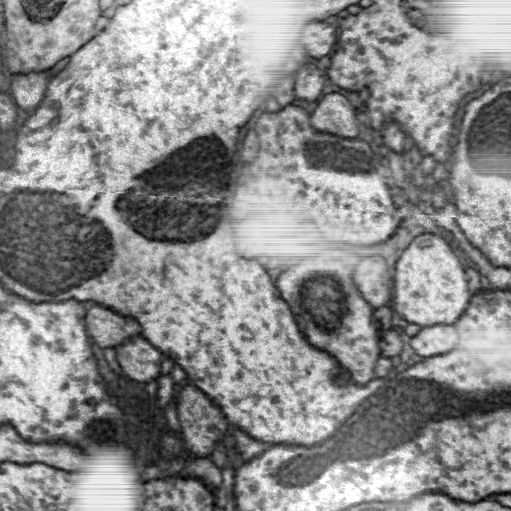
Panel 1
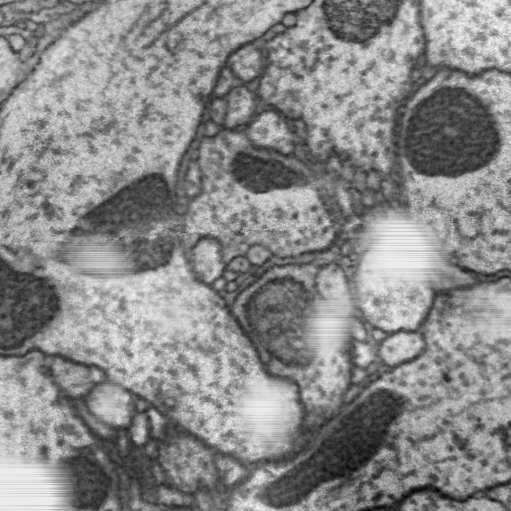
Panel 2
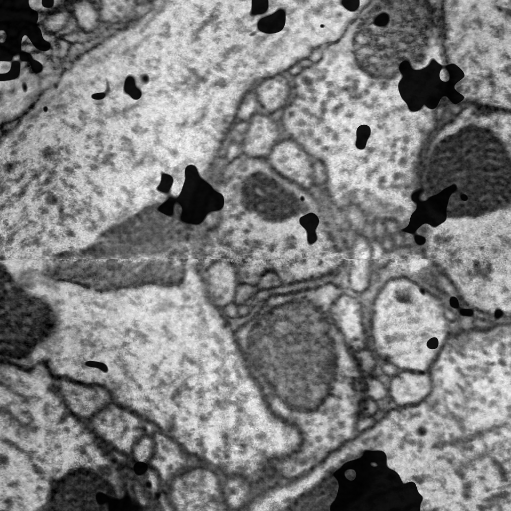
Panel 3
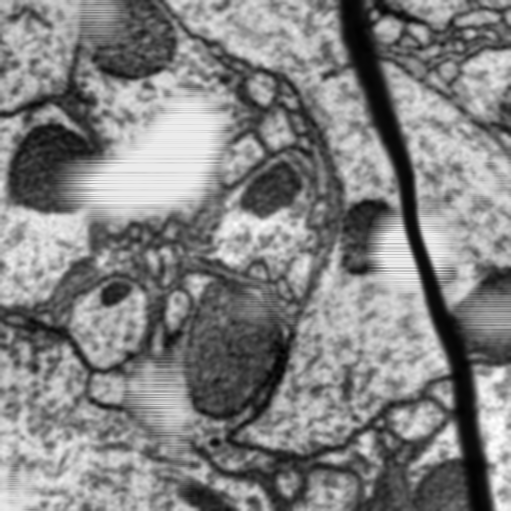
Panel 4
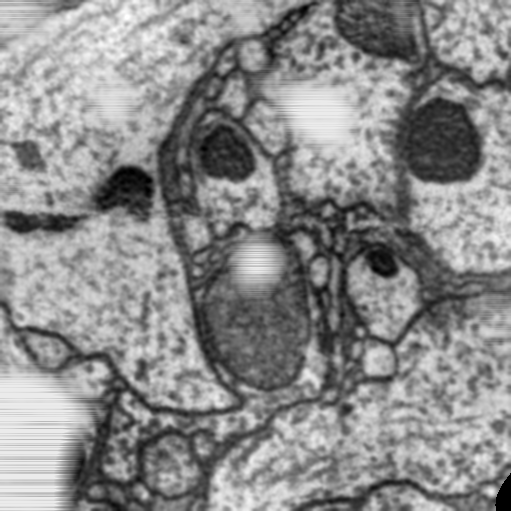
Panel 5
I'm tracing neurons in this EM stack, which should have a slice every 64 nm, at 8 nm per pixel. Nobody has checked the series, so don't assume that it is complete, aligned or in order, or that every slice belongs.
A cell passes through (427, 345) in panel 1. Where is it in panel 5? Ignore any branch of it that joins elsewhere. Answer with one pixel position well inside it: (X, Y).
(377, 362)

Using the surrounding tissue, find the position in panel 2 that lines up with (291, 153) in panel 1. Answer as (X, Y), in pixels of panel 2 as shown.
(233, 179)

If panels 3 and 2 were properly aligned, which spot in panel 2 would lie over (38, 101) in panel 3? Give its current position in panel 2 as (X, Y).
(14, 85)

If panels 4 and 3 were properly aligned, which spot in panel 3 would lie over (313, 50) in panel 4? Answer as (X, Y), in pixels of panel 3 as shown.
(228, 57)

